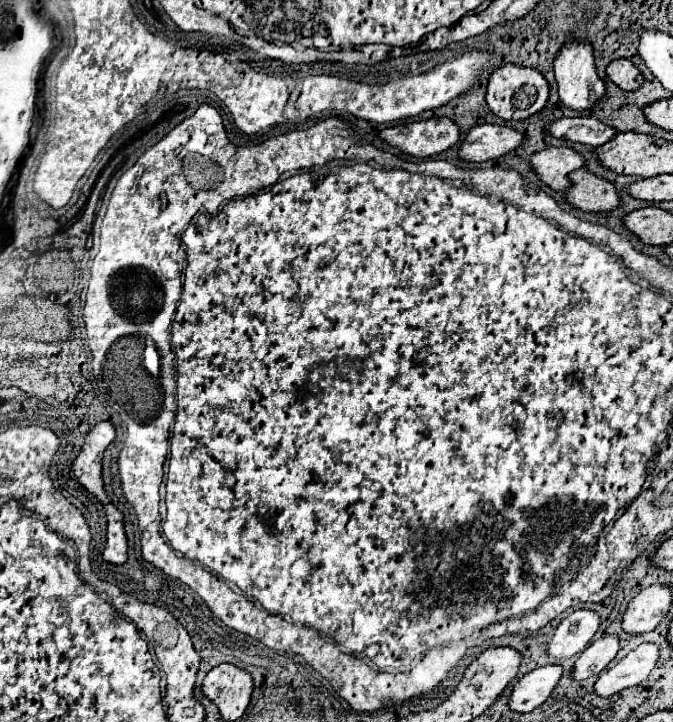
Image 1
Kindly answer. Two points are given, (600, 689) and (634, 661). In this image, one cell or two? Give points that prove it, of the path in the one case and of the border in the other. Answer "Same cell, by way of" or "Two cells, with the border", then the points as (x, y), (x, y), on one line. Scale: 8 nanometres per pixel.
Same cell, by way of (616, 671)

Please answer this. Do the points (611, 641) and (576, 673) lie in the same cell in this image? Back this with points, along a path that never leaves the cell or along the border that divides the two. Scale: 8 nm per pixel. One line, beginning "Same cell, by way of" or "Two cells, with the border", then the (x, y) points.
Same cell, by way of (581, 670)

